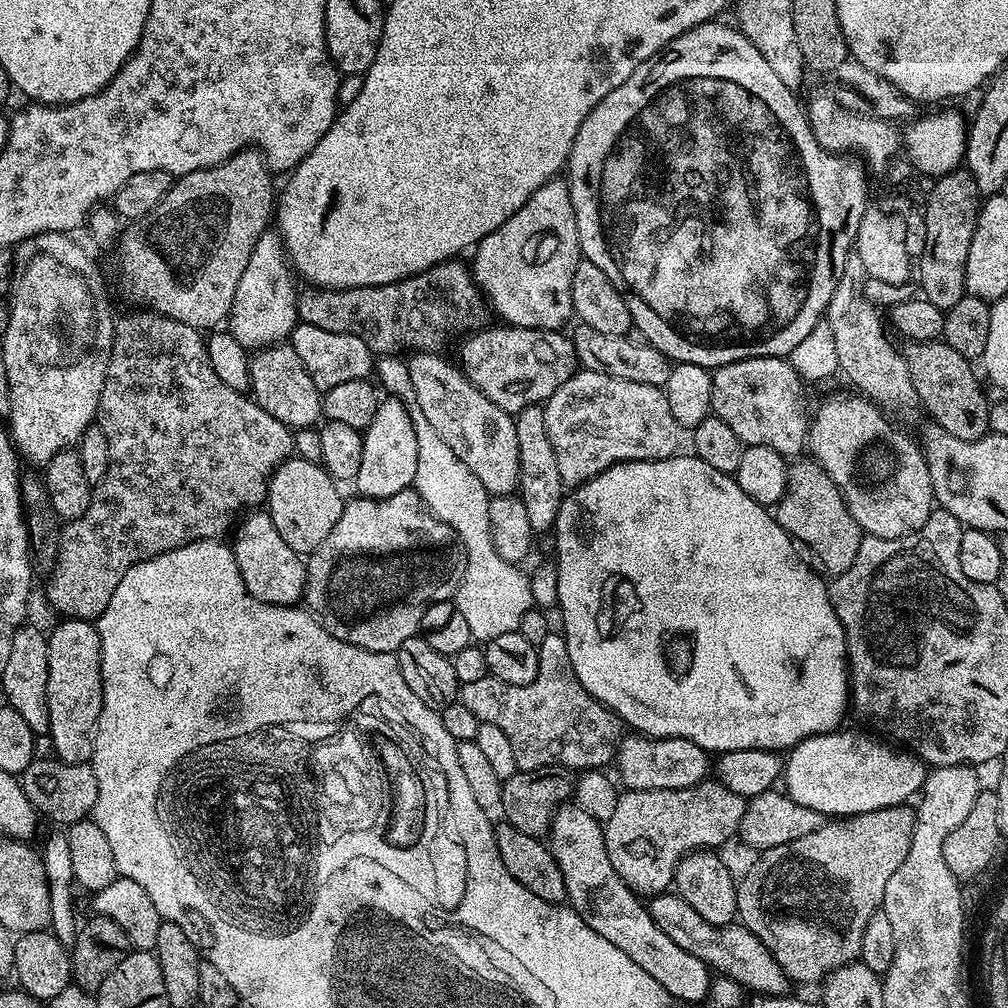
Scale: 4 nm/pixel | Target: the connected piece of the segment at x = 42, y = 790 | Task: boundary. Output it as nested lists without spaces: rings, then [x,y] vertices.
[[[33,758],[30,766],[19,773],[20,788],[26,794],[33,809],[41,817],[67,826],[87,820],[92,815],[92,807],[98,802],[98,778],[94,778],[91,763],[67,764],[55,758],[38,760]]]

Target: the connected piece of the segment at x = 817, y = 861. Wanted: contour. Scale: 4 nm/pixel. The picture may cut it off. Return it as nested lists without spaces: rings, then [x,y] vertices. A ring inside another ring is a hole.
[[[911,807],[883,808],[873,812],[863,812],[857,816],[829,819],[818,830],[806,834],[806,838],[798,838],[789,844],[763,849],[757,855],[760,857],[753,862],[752,869],[744,877],[739,877],[736,886],[736,915],[739,923],[750,929],[760,939],[762,946],[766,946],[766,950],[770,950],[770,954],[774,954],[778,966],[782,966],[782,970],[788,975],[789,981],[796,983],[797,980],[800,984],[812,984],[815,980],[816,983],[823,981],[824,977],[833,969],[841,968],[844,964],[853,963],[859,957],[860,947],[862,946],[862,930],[866,928],[866,922],[870,920],[870,914],[874,914],[883,905],[886,882],[890,882],[894,870],[898,870],[898,866],[902,866],[902,858],[906,858],[906,850],[910,850],[915,825],[916,814]]]

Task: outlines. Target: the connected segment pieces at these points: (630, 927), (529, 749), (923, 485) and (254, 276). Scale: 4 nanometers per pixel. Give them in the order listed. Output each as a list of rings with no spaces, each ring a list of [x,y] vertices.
[[[565,802],[556,809],[552,815],[552,827],[550,829],[550,847],[552,857],[558,862],[558,870],[562,870],[562,878],[566,882],[568,891],[567,903],[580,913],[580,917],[594,930],[594,934],[602,934],[606,942],[611,942],[613,946],[618,946],[630,962],[638,962],[662,990],[668,992],[673,1001],[676,1000],[700,1000],[703,1001],[708,995],[708,986],[710,983],[710,969],[707,964],[702,962],[702,958],[694,958],[682,946],[677,946],[673,940],[666,938],[662,930],[654,922],[654,918],[649,914],[645,901],[637,896],[626,882],[610,866],[610,858],[606,854],[604,845],[604,830],[601,821],[595,820],[586,810],[582,810],[580,805],[575,802]]]
[[[563,635],[548,636],[542,644],[542,663],[534,682],[514,686],[494,675],[458,688],[463,711],[481,724],[498,726],[510,738],[514,762],[521,772],[560,764],[569,770],[600,770],[613,763],[622,739],[622,721],[578,682]]]
[[[860,394],[830,400],[810,420],[807,447],[843,494],[861,533],[902,538],[917,532],[934,507],[930,470],[919,443],[899,432],[873,401]]]
[[[279,235],[260,236],[250,254],[250,262],[246,262],[246,270],[242,270],[242,278],[238,278],[238,290],[234,290],[234,302],[226,321],[232,337],[242,347],[261,350],[285,343],[291,337],[298,323],[298,288],[292,285],[292,280],[294,276]]]

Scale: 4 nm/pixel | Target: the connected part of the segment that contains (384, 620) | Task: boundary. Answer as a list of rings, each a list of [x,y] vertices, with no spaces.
[[[409,488],[393,497],[384,498],[365,498],[361,496],[349,499],[343,508],[342,514],[339,516],[338,522],[334,524],[333,530],[326,536],[321,546],[315,548],[309,553],[305,563],[305,595],[304,602],[307,609],[316,616],[319,623],[328,634],[333,634],[334,638],[344,641],[350,645],[356,645],[362,649],[374,650],[375,652],[391,652],[395,653],[400,648],[402,642],[406,639],[417,635],[419,630],[414,627],[418,624],[416,620],[418,616],[425,616],[420,613],[420,608],[412,608],[418,606],[420,602],[428,600],[431,604],[442,604],[455,597],[457,586],[459,586],[466,568],[466,552],[464,543],[458,538],[458,534],[450,525],[442,522],[440,519],[425,508],[421,498],[415,492],[415,489]]]

